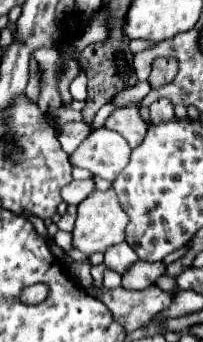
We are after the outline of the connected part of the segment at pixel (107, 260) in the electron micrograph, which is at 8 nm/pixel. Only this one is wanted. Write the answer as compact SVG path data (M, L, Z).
M120 242L120 244L114 244L110 246L106 252L104 252L104 264L120 274L126 272L126 268L130 264L134 264L138 258L136 254L132 254L132 248L126 244L126 242Z

